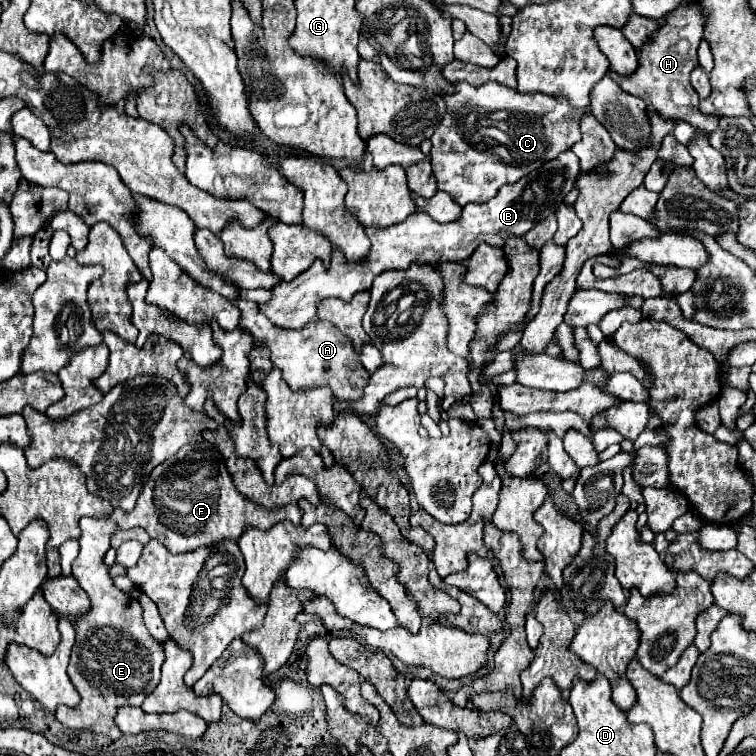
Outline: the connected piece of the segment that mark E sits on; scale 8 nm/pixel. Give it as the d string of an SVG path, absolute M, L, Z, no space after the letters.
M83 517L79 521L79 555L73 561L73 577L89 595L91 607L75 619L77 639L71 649L67 675L81 695L75 709L57 709L55 717L71 729L89 729L111 739L119 739L121 731L115 725L115 711L123 705L141 705L143 699L157 687L159 669L165 659L163 645L151 637L143 623L142 607L137 599L119 591L109 577L109 567L103 563L109 551L109 539L115 533L111 519Z

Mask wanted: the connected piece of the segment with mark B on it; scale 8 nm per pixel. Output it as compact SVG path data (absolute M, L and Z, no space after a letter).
M563 151L557 159L553 159L547 167L525 175L523 179L503 185L499 193L483 203L469 203L461 211L461 217L451 223L437 223L429 213L417 211L409 215L403 223L391 227L371 227L367 229L367 237L371 239L371 251L361 261L349 261L345 253L335 247L331 251L331 261L325 265L321 259L303 271L303 275L295 277L291 283L279 283L273 291L273 299L267 305L259 305L261 311L283 329L301 329L307 321L317 319L317 305L323 299L337 297L345 303L353 299L355 293L371 287L373 279L391 269L407 269L411 263L443 263L443 261L467 261L479 243L499 245L503 247L507 237L523 237L531 231L539 221L547 219L555 213L555 207L563 203L565 195L573 189L577 175L581 173L579 161L573 151Z

